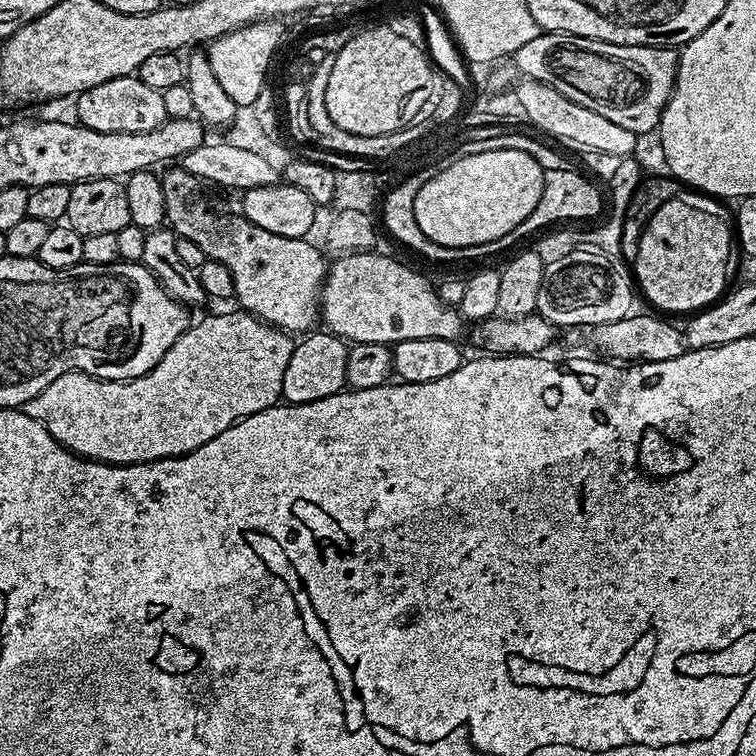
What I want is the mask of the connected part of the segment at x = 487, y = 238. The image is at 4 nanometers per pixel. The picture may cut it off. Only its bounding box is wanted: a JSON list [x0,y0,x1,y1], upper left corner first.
[413,150,546,248]

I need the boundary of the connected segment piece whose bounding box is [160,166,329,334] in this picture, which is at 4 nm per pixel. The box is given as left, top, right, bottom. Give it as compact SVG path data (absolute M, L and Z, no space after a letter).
M172 166L168 173L160 176L162 198L166 198L164 219L179 238L190 238L197 246L202 246L205 257L222 262L232 275L234 300L243 311L251 312L260 320L265 320L275 328L281 328L289 334L307 334L317 327L320 316L320 289L324 286L324 277L328 275L329 265L324 264L324 256L311 244L308 238L282 238L282 234L270 234L262 226L254 226L243 214L236 216L232 212L219 212L208 197L209 189L205 181L190 174L182 166Z

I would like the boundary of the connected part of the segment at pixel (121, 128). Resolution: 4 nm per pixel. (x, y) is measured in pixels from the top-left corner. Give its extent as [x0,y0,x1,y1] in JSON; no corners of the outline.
[74,74,169,134]

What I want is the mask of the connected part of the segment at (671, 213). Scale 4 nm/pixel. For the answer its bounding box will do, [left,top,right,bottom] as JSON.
[634,194,734,314]

